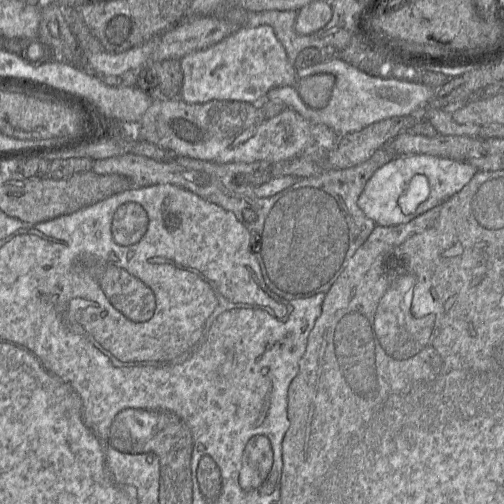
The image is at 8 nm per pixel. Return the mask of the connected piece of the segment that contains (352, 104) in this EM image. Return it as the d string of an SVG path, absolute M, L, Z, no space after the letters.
M335 57L296 69L292 85L271 89L265 99L281 102L311 124L326 125L341 137L385 119L405 116L412 116L416 121L429 121L440 135L477 136L477 130L483 125L458 125L451 115L453 109L429 107L436 90L418 82L369 74Z

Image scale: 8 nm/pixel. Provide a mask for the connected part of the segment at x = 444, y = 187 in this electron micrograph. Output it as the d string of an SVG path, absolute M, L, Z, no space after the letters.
M424 154L397 156L368 180L359 196L358 207L378 226L405 224L459 192L477 172L468 161Z

